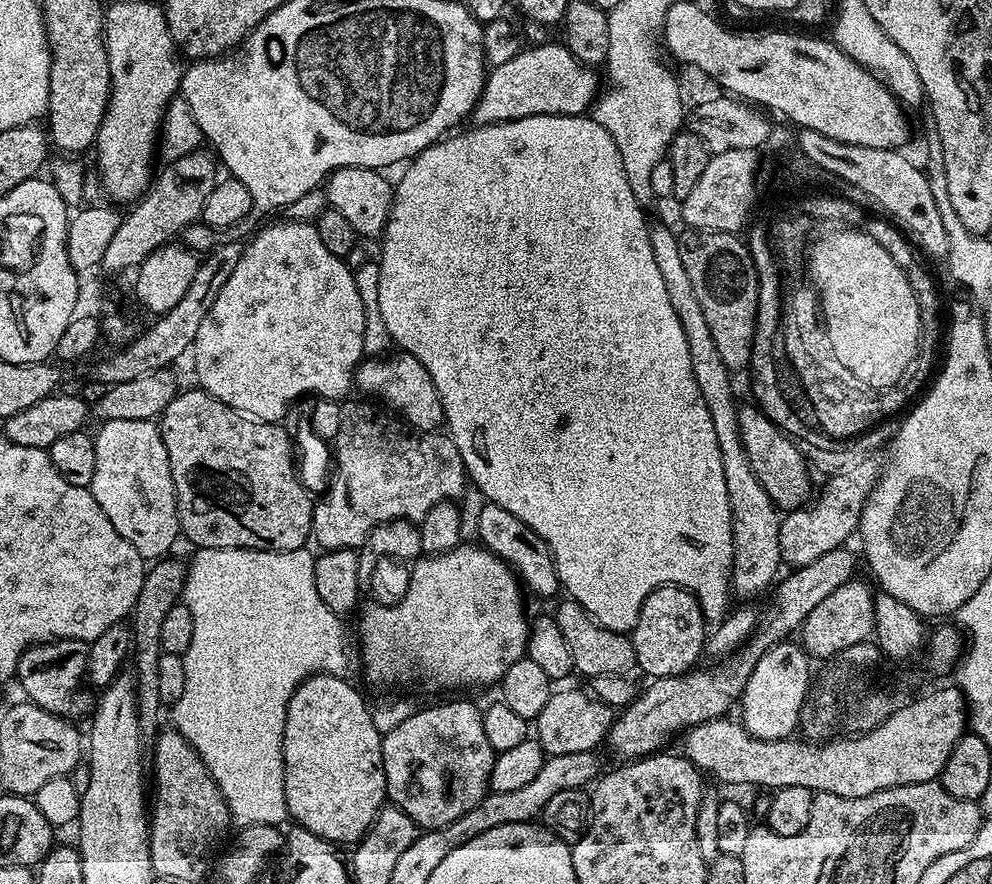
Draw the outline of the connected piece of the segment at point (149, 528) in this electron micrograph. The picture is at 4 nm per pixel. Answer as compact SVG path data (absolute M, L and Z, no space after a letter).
M106 420L99 425L100 433L95 433L96 461L94 462L94 478L90 489L98 506L114 522L114 530L138 550L145 561L155 562L167 557L175 542L181 535L180 516L176 513L176 491L174 478L170 470L170 462L166 458L166 446L162 442L159 427L151 420L129 422L127 420Z

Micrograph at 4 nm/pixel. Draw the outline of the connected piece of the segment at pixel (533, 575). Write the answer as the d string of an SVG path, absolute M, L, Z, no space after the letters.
M487 503L479 515L479 543L498 558L502 558L525 585L532 587L536 596L552 596L561 591L560 579L556 573L556 563L546 546L546 542L522 518L514 518L510 510L502 510L502 506Z

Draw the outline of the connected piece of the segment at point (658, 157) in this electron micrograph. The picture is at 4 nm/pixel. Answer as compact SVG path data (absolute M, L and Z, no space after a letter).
M644 32L644 56L634 56L624 44L609 44L606 87L597 95L590 109L592 120L598 122L610 138L614 138L614 146L618 146L626 170L626 182L630 182L634 198L644 206L654 200L650 190L650 170L667 157L672 139L686 124L680 84L675 74L664 68L658 52L650 52L653 43L654 37Z

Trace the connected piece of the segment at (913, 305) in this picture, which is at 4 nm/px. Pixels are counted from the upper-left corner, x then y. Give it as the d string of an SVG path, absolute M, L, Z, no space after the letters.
M864 230L840 231L844 232L836 232L833 236L820 236L817 240L815 237L815 239L811 241L807 252L807 279L810 281L815 295L818 297L818 312L822 317L823 329L828 333L830 342L833 343L833 350L835 354L837 354L838 361L842 362L842 366L844 366L846 370L850 370L850 373L854 374L854 378L858 380L865 389L883 390L891 388L893 385L898 385L904 380L906 373L913 367L913 363L917 359L917 353L920 350L920 307L916 301L914 290L906 278L906 274L898 266L898 262L894 262L894 258L890 258L890 254L886 254L886 250L882 250L882 246L878 246L878 242L875 238L869 236L867 231Z

